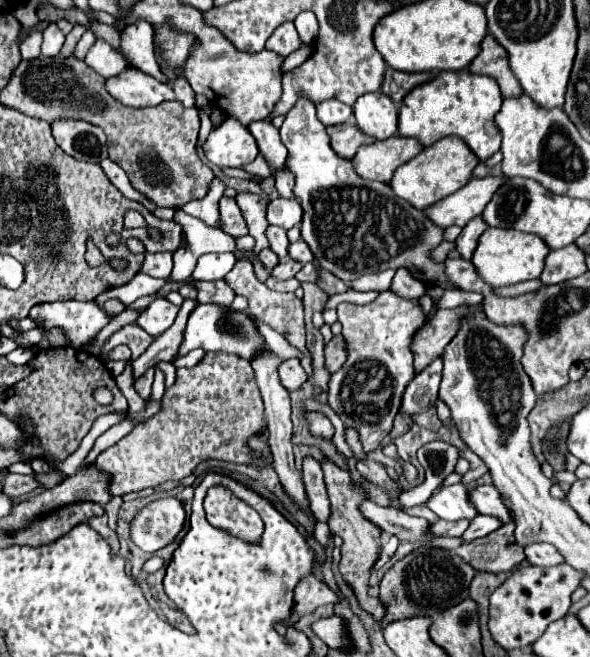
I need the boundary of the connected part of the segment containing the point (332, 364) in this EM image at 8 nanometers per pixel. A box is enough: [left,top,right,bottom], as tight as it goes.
[325,336,347,372]

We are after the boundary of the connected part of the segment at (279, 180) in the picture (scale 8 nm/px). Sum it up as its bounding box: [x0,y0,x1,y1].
[275,168,295,198]

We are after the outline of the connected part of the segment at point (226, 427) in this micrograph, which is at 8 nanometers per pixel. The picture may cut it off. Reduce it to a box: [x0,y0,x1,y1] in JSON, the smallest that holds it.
[97,354,267,496]

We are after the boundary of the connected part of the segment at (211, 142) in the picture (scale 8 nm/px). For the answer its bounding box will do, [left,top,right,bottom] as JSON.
[203,118,259,168]

